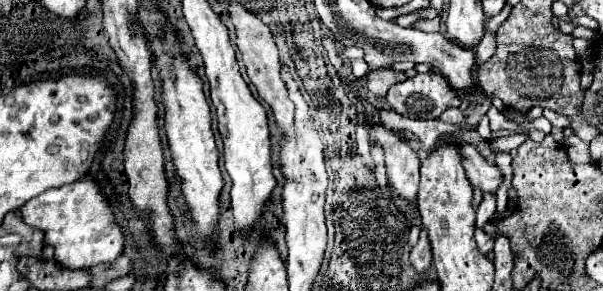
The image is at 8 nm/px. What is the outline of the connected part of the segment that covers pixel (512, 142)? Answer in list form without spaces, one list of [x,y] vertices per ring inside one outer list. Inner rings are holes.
[[[526,133],[495,138],[493,139],[494,142],[490,142],[490,148],[492,151],[503,151],[505,153],[509,153],[512,149],[517,148],[528,138],[529,137]]]

